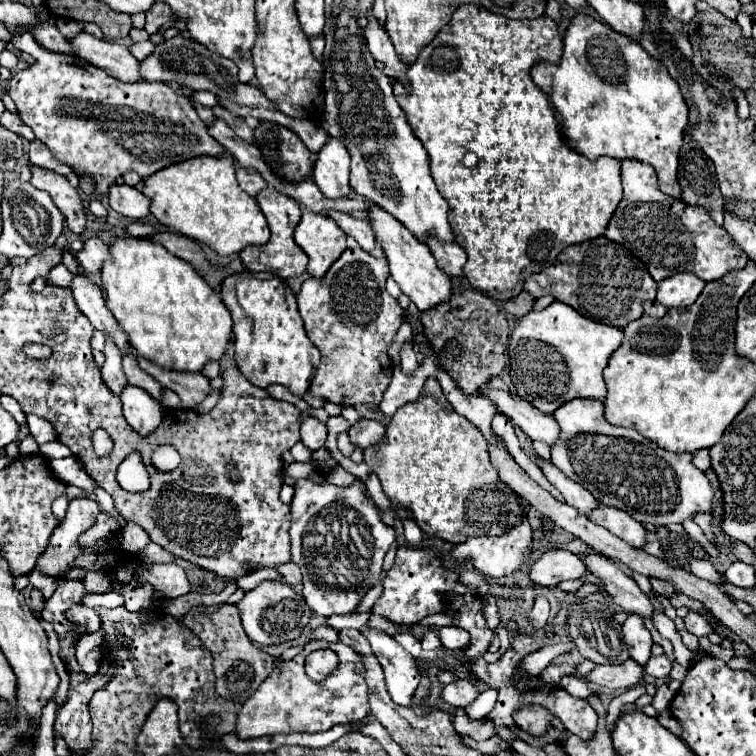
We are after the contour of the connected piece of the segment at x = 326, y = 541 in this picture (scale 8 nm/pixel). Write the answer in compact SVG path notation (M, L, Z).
M309 478L295 482L295 496L291 500L291 560L301 568L303 574L303 598L313 612L319 616L347 614L353 612L363 594L377 582L381 564L395 542L395 528L381 520L381 512L367 496L365 484L355 480L351 486L335 486L329 480L315 482Z

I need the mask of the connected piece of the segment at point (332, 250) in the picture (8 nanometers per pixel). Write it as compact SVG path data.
M305 212L301 222L295 228L295 242L309 256L307 272L315 278L321 278L327 268L341 256L347 248L347 234L337 226L337 222L327 214Z

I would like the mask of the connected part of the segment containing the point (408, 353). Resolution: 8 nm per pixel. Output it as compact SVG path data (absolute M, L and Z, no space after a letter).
M407 344L407 346L403 348L403 352L401 352L401 368L403 368L403 372L405 372L407 376L411 376L411 374L419 368L419 362L417 362L417 356L415 356L411 344Z

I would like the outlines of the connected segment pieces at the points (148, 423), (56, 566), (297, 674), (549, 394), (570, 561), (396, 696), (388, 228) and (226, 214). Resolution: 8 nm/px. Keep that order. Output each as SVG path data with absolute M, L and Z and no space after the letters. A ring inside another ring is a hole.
M127 384L123 392L119 394L119 398L123 404L125 420L141 436L151 434L163 420L161 404L151 394L147 394L143 388Z
M75 498L69 502L65 518L55 528L47 550L39 556L37 568L45 576L59 576L69 570L75 562L75 556L83 552L79 548L79 536L95 524L99 514L99 506L91 498Z
M311 640L301 654L291 660L277 660L271 676L259 686L259 692L247 700L237 716L237 736L239 738L259 738L259 736L275 736L275 734L291 734L291 732L321 732L329 730L335 724L359 720L369 714L367 700L367 682L363 672L363 662L359 654L345 646L343 642L327 642L327 640ZM319 648L331 648L339 654L339 668L323 682L313 682L305 676L303 664L305 656Z
M557 300L541 312L529 312L511 332L507 348L515 390L545 414L553 414L573 398L605 398L603 370L621 340L623 328L593 322Z
M547 550L533 566L531 580L539 586L557 586L569 578L581 578L587 574L587 564L579 554L567 550Z
M365 624L359 632L367 638L373 654L383 666L385 684L391 698L401 706L411 706L411 696L421 680L417 660L407 650L403 650L393 636L371 628L369 624Z
M367 202L367 220L369 226L375 234L375 242L383 248L389 268L391 268L391 278L399 284L401 292L405 296L409 296L409 300L419 308L419 310L427 310L433 308L435 304L441 304L443 300L447 300L447 296L451 294L451 280L449 276L443 274L443 270L437 268L435 258L431 256L429 248L415 240L415 236L411 236L411 232L399 224L389 212L383 212L377 204Z
M223 148L221 156L197 156L183 164L171 164L163 172L143 180L141 192L151 198L151 214L173 232L201 240L223 256L237 254L245 246L261 246L269 240L269 226L257 200L243 192L235 180L235 158Z

